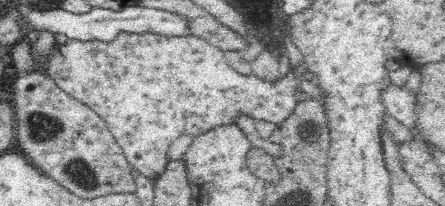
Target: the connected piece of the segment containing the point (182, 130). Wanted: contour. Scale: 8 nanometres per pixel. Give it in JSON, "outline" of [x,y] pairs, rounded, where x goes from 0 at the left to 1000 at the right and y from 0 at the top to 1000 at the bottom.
{"outline":[[[274,155],[252,204],[153,194],[153,214],[157,233],[144,233],[130,209],[119,223],[108,320],[130,359],[139,350],[144,320],[166,320],[171,340],[157,340],[157,350],[171,350],[171,359],[115,369],[117,388],[130,427],[171,471],[180,495],[198,505],[220,563],[229,563],[243,621],[252,631],[294,816],[342,869],[355,864],[369,835],[380,786],[378,728],[387,689],[411,655],[445,665],[503,602],[530,607],[537,553],[566,568],[575,587],[609,592],[629,626],[672,505],[665,476],[665,422],[674,422],[676,374],[690,345],[679,301],[663,345],[652,340],[640,374],[627,374],[627,388],[613,398],[598,398],[569,354],[544,364],[512,316],[501,248],[431,165],[396,180],[346,165],[346,175],[315,184],[315,165]]]}

